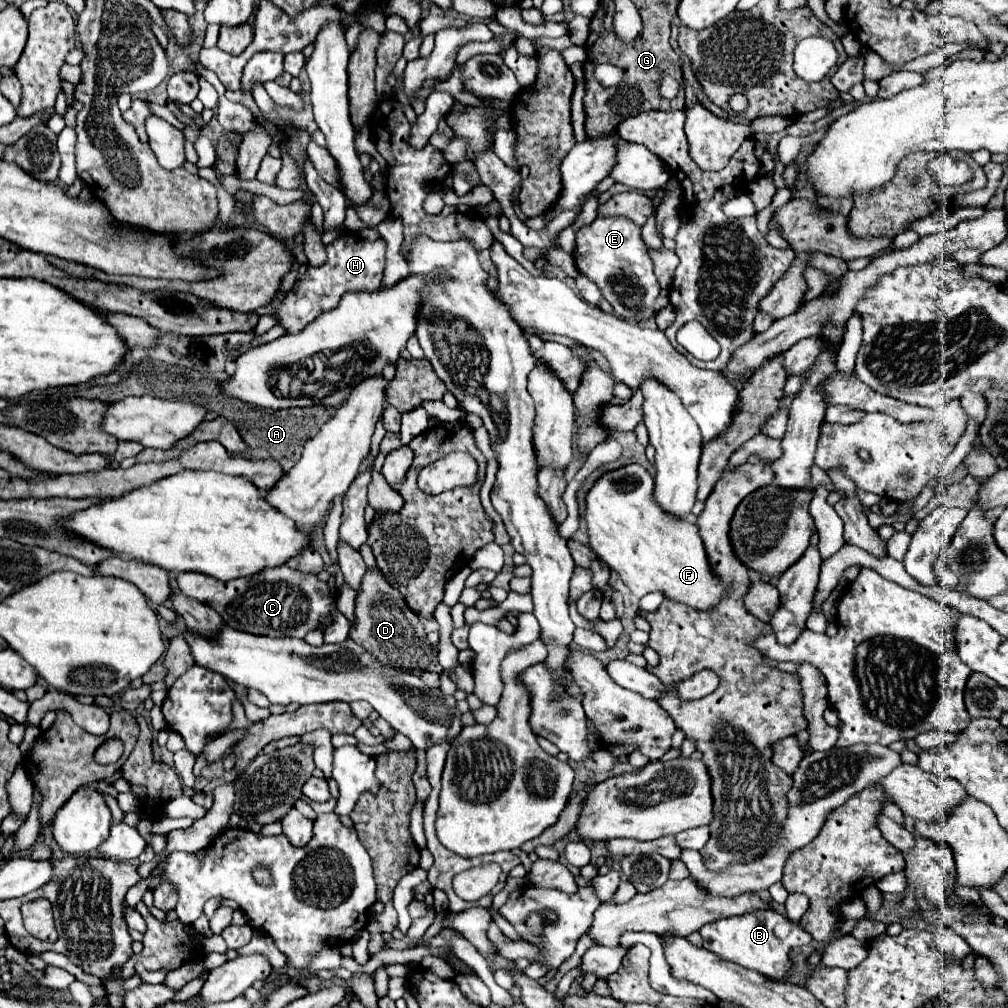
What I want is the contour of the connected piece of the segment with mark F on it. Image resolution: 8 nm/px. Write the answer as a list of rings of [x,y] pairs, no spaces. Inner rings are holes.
[[[629,464],[619,470],[607,472],[601,480],[595,482],[595,486],[587,494],[587,526],[589,526],[589,542],[595,554],[611,568],[615,570],[625,586],[637,596],[643,598],[649,592],[661,592],[667,600],[681,602],[685,606],[697,608],[697,610],[713,610],[725,596],[727,596],[727,584],[713,572],[709,558],[705,554],[703,540],[699,536],[699,526],[685,520],[685,518],[669,518],[657,502],[653,502],[653,478],[651,474],[639,466]]]

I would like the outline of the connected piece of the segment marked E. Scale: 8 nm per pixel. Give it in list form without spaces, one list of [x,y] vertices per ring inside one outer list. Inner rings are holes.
[[[597,216],[589,226],[577,234],[577,248],[573,252],[575,266],[581,274],[593,280],[623,320],[653,318],[653,302],[659,296],[659,282],[653,274],[653,262],[641,240],[641,228],[625,216]]]

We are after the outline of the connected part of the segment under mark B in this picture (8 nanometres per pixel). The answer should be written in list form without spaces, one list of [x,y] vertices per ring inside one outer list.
[[[765,910],[765,912],[755,912],[755,914],[747,914],[741,918],[723,918],[711,924],[705,924],[701,930],[703,936],[703,946],[717,954],[719,958],[727,960],[727,962],[735,962],[743,968],[749,970],[757,970],[759,974],[771,978],[771,980],[783,980],[789,970],[793,968],[793,960],[791,960],[791,948],[803,946],[807,944],[811,938],[807,932],[801,930],[799,924],[787,920],[785,916],[781,916],[775,910]]]

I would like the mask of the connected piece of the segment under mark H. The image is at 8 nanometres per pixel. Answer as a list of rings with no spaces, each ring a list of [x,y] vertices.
[[[341,234],[335,242],[327,246],[329,260],[313,268],[309,266],[305,276],[295,282],[293,290],[285,296],[283,304],[277,308],[275,314],[281,316],[281,326],[287,328],[289,334],[301,332],[307,324],[311,324],[319,314],[335,308],[341,302],[341,296],[349,290],[353,292],[373,292],[379,288],[383,278],[383,266],[385,266],[385,240],[363,240],[353,234]]]

